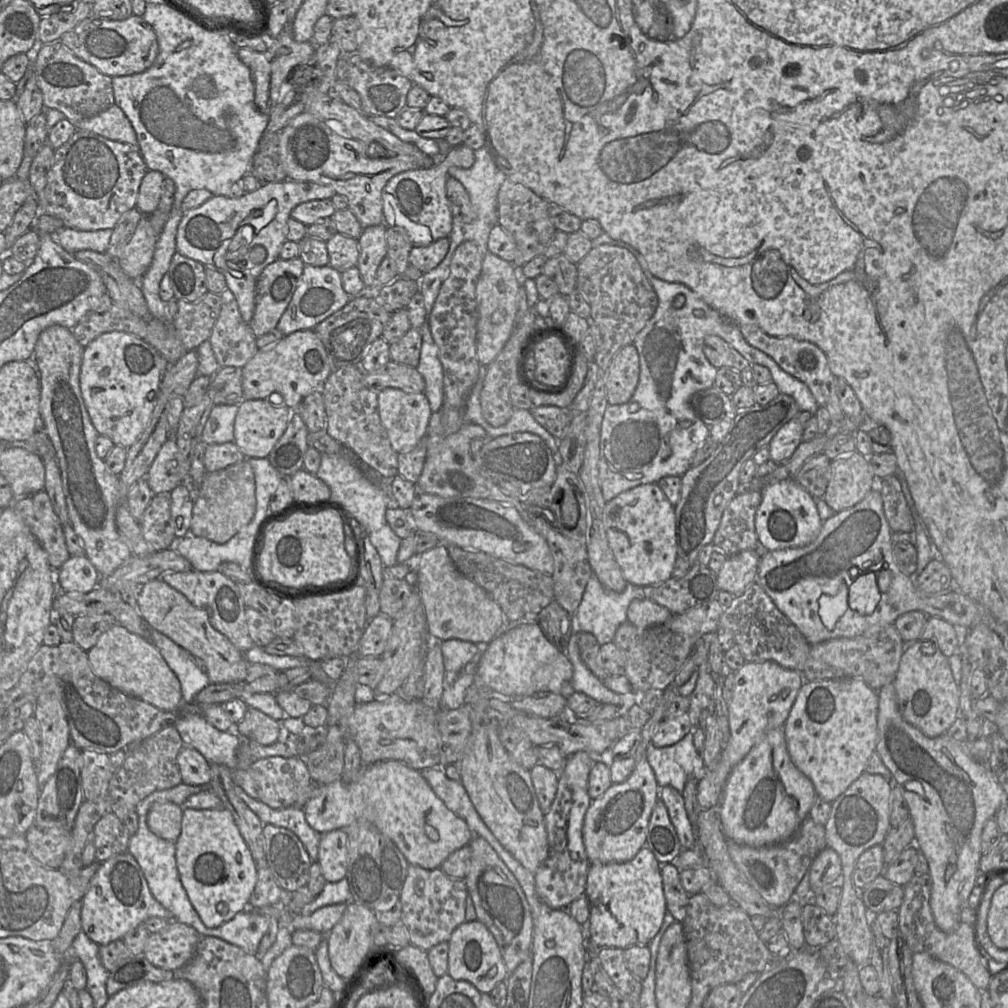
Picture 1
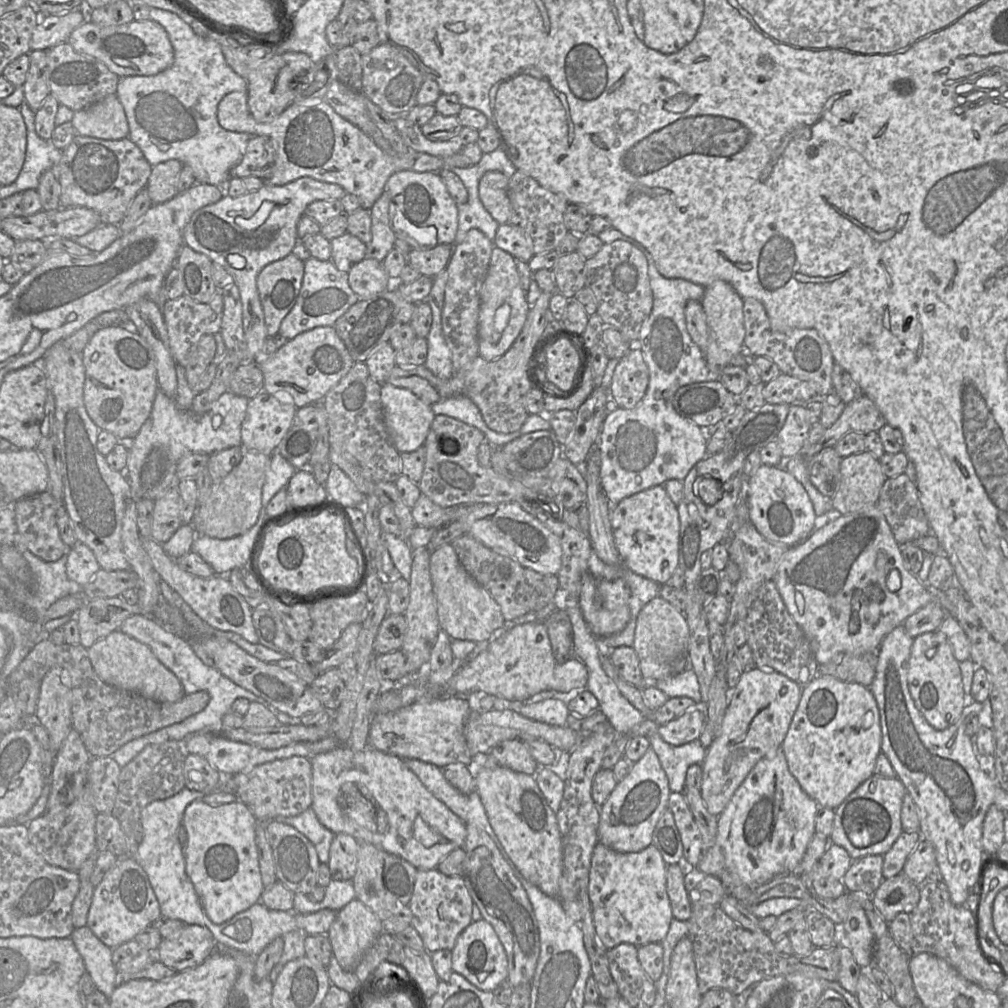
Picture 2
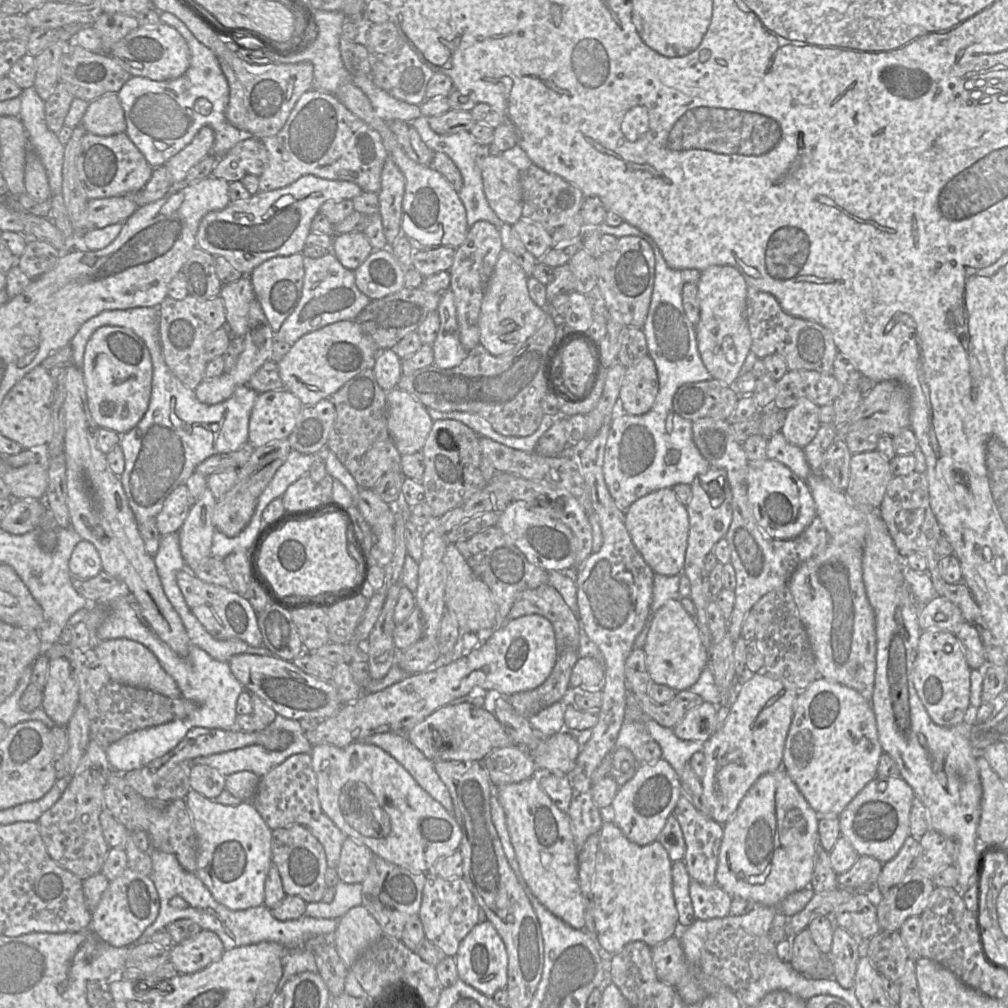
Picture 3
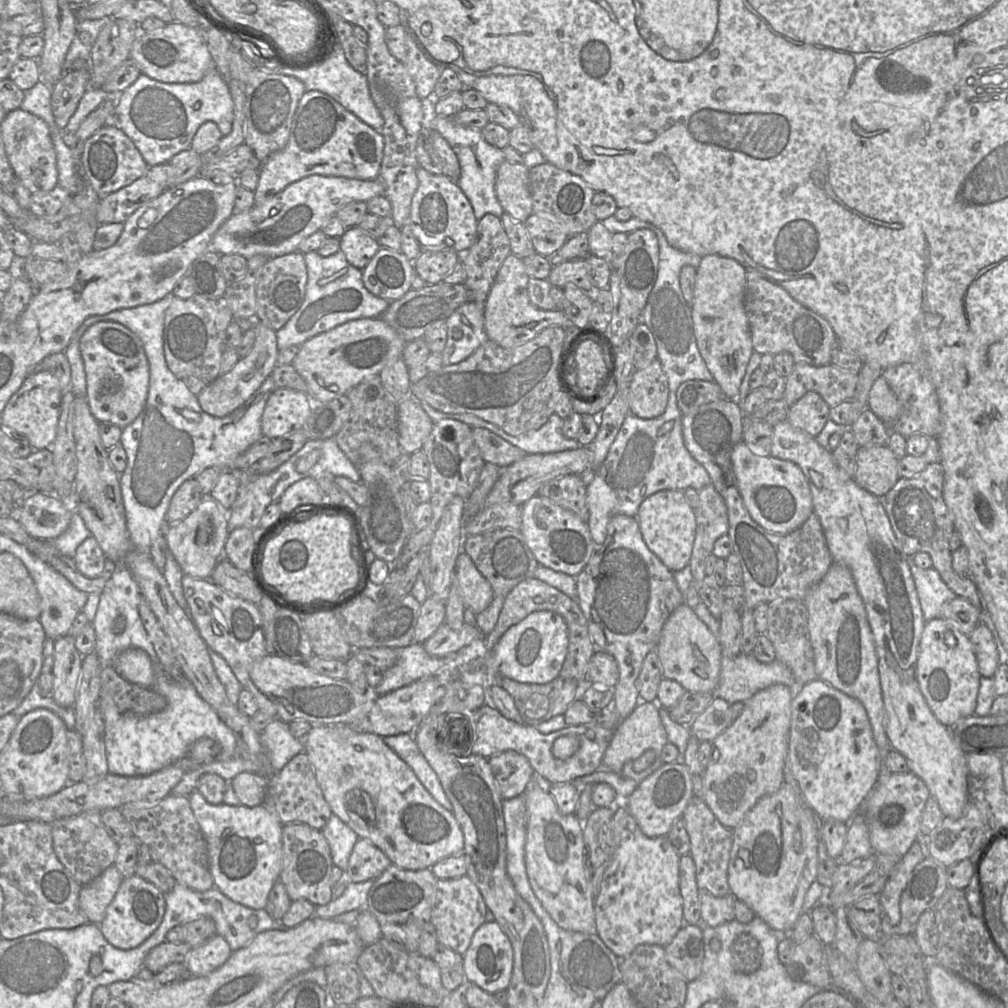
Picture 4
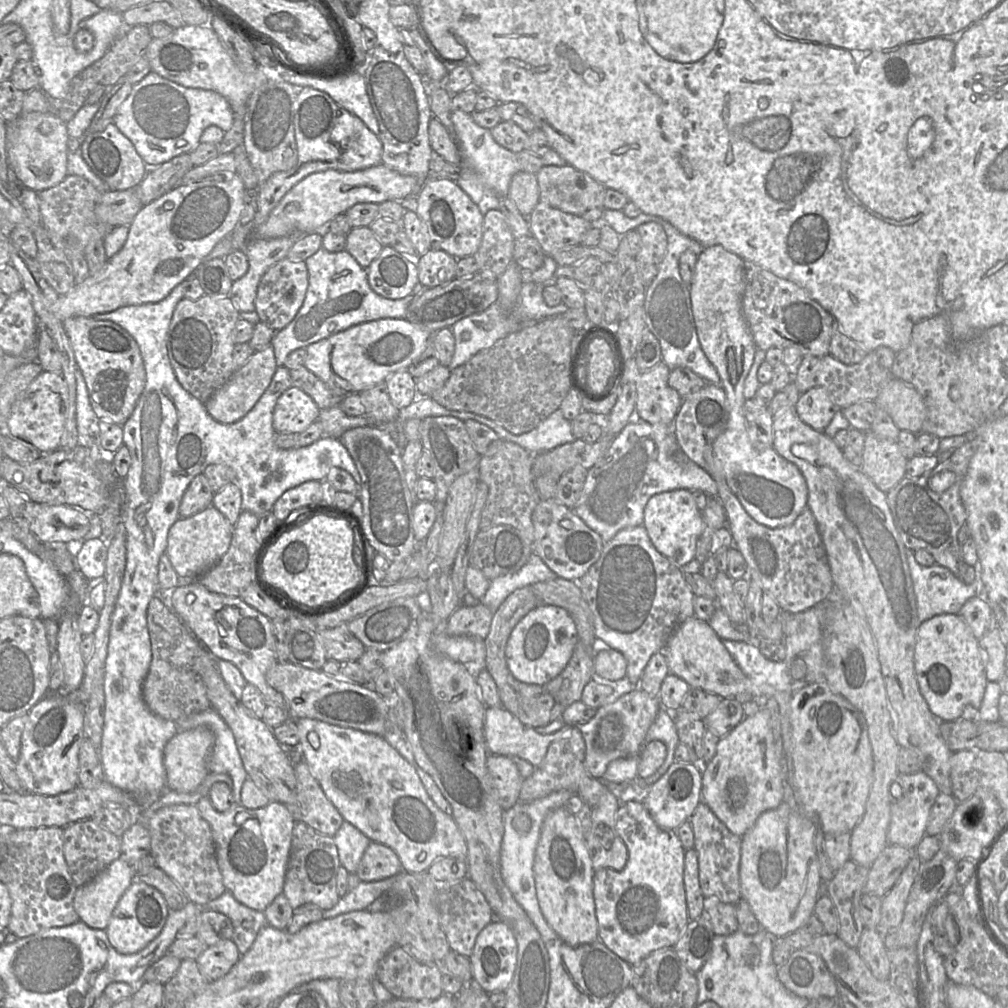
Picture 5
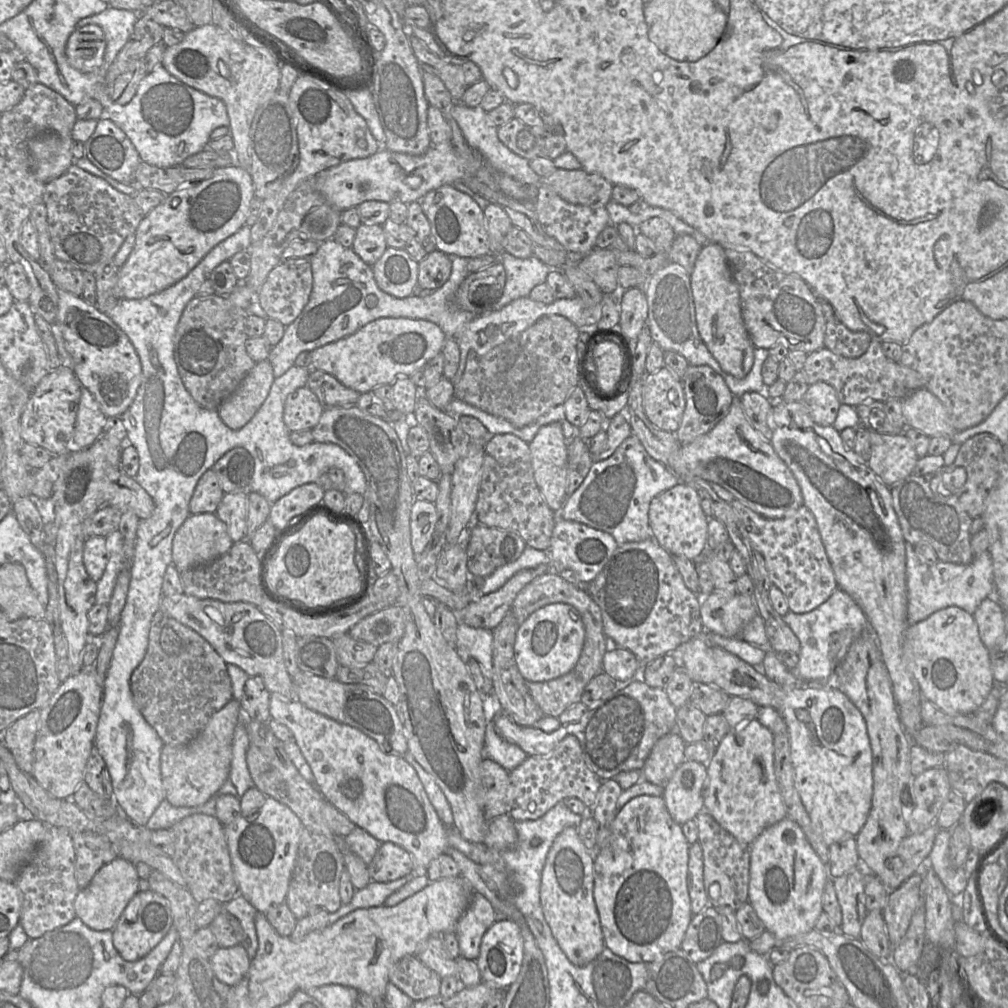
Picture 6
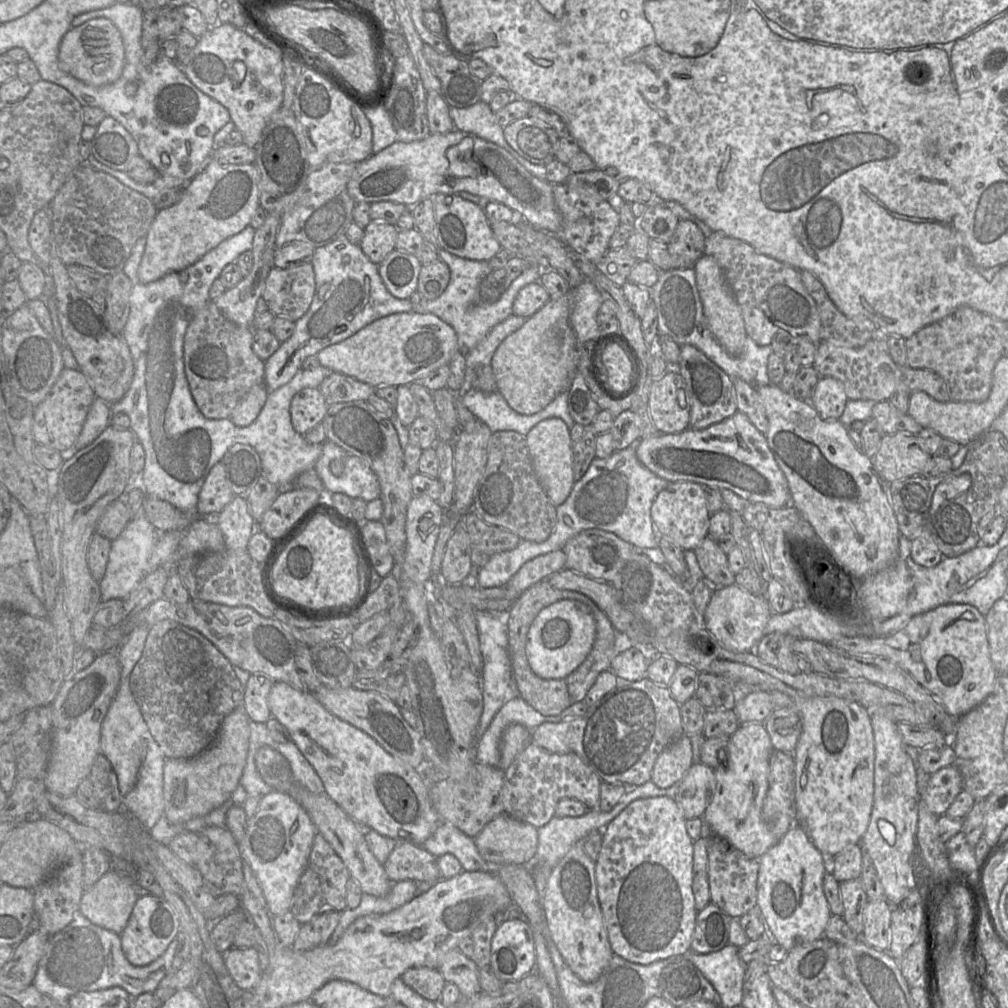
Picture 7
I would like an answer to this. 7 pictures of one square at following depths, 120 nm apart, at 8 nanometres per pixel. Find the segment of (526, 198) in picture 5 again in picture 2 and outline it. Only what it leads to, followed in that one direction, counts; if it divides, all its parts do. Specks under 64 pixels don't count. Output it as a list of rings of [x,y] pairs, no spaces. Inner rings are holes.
[[[488,171],[479,181],[480,200],[499,225],[506,224],[511,216],[508,182],[509,178],[500,171]]]

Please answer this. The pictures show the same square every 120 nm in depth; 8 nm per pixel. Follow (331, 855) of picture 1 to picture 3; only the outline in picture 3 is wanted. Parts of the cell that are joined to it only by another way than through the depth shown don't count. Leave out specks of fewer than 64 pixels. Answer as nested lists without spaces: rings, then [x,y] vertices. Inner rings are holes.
[[[346,838],[335,868],[340,881],[347,884],[362,883],[374,857],[374,853],[368,847],[352,838]]]

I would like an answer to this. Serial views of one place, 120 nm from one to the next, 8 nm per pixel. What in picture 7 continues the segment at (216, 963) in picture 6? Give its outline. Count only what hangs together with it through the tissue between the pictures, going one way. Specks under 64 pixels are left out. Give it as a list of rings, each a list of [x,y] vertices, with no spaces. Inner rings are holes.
[[[233,947],[223,955],[226,968],[235,983],[243,990],[253,991],[262,975],[256,949]]]

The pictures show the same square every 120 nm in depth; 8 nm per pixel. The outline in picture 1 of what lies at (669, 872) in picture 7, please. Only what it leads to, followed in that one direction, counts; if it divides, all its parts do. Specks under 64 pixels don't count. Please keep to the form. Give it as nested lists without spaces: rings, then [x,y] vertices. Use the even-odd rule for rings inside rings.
[[[645,846],[627,862],[591,864],[585,896],[589,901],[590,915],[584,928],[588,939],[597,948],[647,946],[660,930],[667,912],[661,864]]]

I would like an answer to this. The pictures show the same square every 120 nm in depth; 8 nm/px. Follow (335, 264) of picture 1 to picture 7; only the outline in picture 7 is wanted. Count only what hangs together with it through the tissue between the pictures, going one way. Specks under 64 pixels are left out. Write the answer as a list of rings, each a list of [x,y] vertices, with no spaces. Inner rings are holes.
[[[370,221],[364,228],[364,236],[359,246],[363,253],[379,265],[395,248],[398,229],[394,224]]]

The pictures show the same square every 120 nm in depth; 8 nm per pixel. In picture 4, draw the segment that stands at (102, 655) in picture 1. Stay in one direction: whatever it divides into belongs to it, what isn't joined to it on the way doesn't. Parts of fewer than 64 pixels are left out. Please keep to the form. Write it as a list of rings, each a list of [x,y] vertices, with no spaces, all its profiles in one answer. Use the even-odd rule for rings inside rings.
[[[138,648],[127,649],[118,654],[113,667],[125,680],[142,687],[152,687],[154,668],[148,654]]]

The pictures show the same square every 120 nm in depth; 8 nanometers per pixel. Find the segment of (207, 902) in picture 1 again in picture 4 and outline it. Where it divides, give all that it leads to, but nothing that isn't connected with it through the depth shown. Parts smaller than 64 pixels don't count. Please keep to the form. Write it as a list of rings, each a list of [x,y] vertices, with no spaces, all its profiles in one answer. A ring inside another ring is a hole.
[[[197,790],[193,791],[188,799],[207,843],[214,887],[236,903],[252,909],[265,909],[270,890],[279,880],[282,869],[283,824],[265,805],[254,807],[247,807],[242,804],[232,806],[224,803],[214,805],[207,802]]]

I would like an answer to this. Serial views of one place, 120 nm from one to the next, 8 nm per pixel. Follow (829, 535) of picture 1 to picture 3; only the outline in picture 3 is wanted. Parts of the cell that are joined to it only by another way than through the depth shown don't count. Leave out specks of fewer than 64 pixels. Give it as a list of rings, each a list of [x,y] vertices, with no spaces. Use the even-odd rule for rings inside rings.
[[[859,524],[829,537],[824,549],[803,562],[787,586],[806,629],[819,677],[858,691],[872,704],[876,672],[875,614],[863,582],[866,526]]]

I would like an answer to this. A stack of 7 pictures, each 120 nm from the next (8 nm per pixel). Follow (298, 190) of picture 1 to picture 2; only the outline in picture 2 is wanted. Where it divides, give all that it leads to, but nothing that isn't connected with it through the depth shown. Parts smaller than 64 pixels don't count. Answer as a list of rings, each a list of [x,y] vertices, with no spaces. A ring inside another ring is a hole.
[[[302,177],[283,186],[268,185],[264,182],[259,190],[246,192],[239,197],[233,198],[225,194],[218,202],[197,210],[190,218],[183,232],[184,245],[222,266],[239,289],[249,361],[262,358],[262,347],[268,337],[256,285],[258,274],[266,265],[292,253],[300,241],[297,223],[309,204],[318,200],[340,200],[345,194],[346,191],[340,185],[311,177]],[[230,254],[244,257],[245,267],[238,269],[231,266],[227,260]]]

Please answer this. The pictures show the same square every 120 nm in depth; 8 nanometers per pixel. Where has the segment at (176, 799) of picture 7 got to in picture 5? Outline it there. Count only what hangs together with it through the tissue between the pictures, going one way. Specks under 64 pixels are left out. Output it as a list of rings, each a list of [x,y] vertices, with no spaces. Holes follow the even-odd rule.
[[[196,727],[173,736],[163,755],[167,789],[178,793],[196,790],[209,773],[208,760],[214,742],[214,734],[206,727]]]

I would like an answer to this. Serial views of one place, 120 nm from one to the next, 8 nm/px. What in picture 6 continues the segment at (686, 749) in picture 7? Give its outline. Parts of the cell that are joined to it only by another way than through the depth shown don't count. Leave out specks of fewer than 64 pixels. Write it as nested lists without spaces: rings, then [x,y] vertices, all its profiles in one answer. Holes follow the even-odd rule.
[[[677,731],[660,738],[645,761],[642,780],[657,786],[664,786],[677,768],[685,762],[686,745]]]

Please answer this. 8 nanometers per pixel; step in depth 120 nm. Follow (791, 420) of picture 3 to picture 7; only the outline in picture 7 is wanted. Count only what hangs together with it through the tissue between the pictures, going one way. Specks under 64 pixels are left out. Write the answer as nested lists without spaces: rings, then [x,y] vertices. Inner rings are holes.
[[[821,377],[809,402],[821,418],[839,420],[847,401],[848,398],[841,381],[833,377]]]

